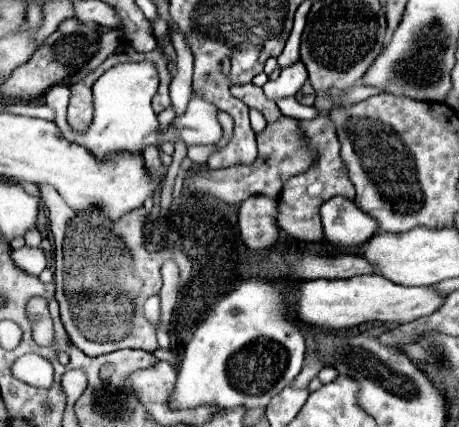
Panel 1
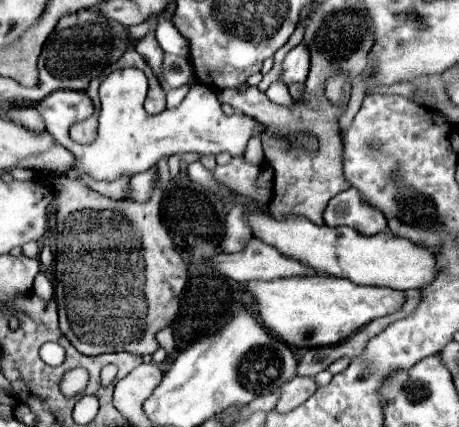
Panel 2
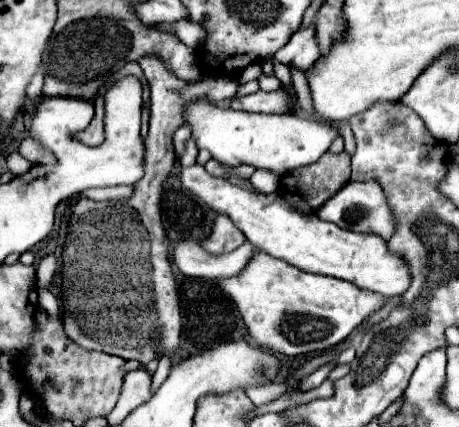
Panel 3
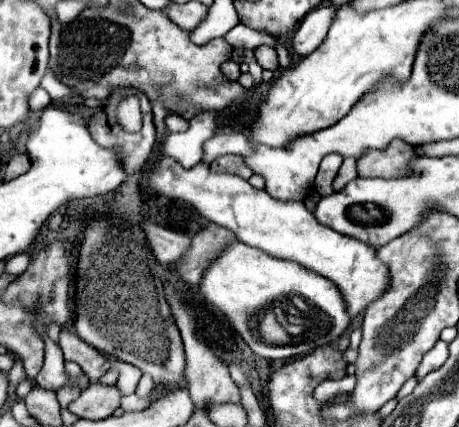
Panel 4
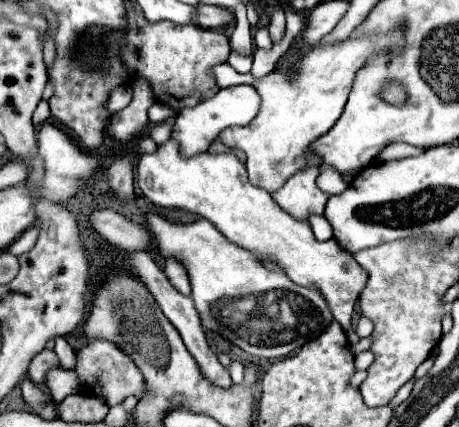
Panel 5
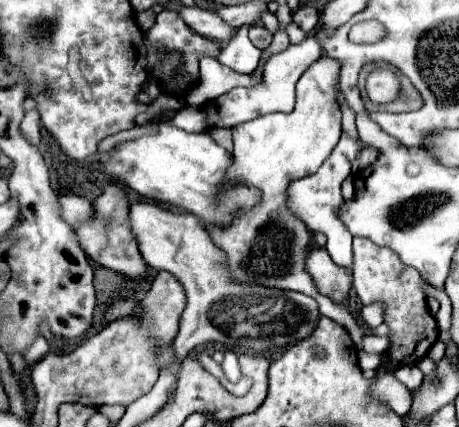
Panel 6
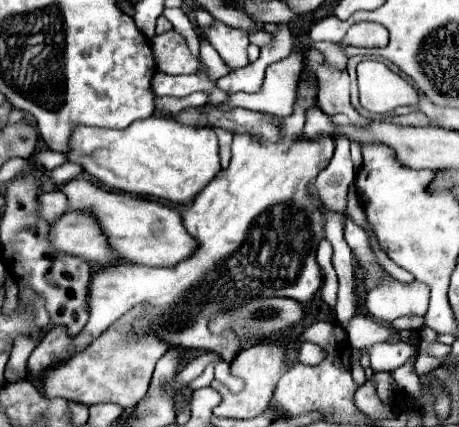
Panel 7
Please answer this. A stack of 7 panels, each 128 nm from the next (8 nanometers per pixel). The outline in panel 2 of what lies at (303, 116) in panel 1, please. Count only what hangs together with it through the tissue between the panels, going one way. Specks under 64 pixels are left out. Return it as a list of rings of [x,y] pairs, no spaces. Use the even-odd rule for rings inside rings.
[[[272,82],[270,88],[266,90],[266,94],[276,104],[284,104],[284,106],[286,104],[292,104],[292,96],[288,94],[288,88],[284,84],[280,84],[280,82]]]

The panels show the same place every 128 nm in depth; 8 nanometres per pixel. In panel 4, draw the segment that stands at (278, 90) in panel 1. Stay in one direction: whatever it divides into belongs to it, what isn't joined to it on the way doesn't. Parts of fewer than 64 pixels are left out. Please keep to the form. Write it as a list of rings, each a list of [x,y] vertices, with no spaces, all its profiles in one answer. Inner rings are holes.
[[[318,6],[314,8],[312,12],[308,12],[308,16],[304,16],[300,28],[296,30],[294,34],[294,50],[300,54],[300,56],[308,56],[310,52],[314,52],[320,42],[324,40],[324,36],[328,34],[328,28],[332,24],[336,16],[336,8],[334,6]],[[238,23],[224,38],[233,49],[248,48],[254,50],[263,44],[268,44],[273,48],[276,45],[276,39],[274,37],[255,31],[242,23]]]

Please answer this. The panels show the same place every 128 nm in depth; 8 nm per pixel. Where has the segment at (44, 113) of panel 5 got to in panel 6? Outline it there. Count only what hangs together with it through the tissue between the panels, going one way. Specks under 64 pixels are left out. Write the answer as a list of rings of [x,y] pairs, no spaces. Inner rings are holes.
[[[36,110],[26,112],[26,116],[20,124],[20,130],[24,132],[26,140],[30,140],[30,144],[34,144],[34,146],[40,144],[40,116]]]

